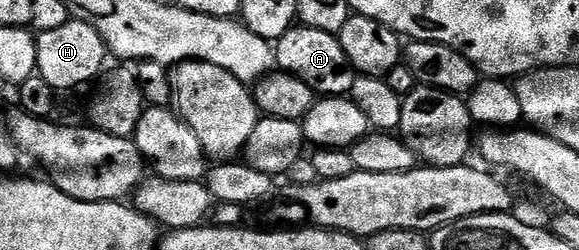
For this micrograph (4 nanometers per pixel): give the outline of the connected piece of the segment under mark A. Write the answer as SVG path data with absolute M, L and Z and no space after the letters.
M303 24L293 25L281 38L275 39L274 62L287 74L298 76L298 80L310 84L310 88L320 96L351 95L352 85L358 76L350 60L346 60L346 52L342 52L342 44L337 35Z

